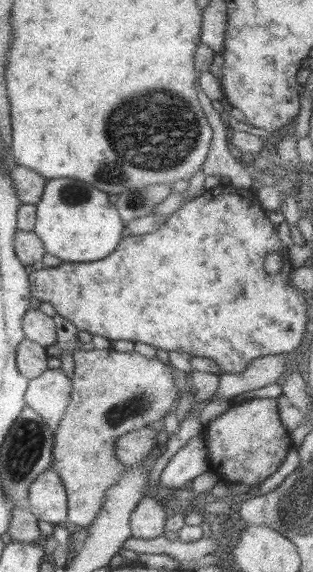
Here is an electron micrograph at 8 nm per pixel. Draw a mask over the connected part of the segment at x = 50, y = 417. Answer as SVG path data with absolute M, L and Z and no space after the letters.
M46 368L38 378L29 380L25 393L25 401L38 415L42 416L46 425L54 432L72 394L71 379L62 369Z

